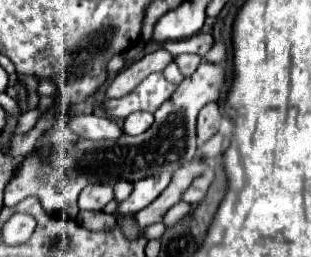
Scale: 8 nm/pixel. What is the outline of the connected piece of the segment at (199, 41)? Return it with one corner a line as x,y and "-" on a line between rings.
196,33
194,37
188,39
180,39
180,41
166,41
164,49
168,49
174,57
182,55
182,53
194,53
204,57
214,45
214,37
212,33

